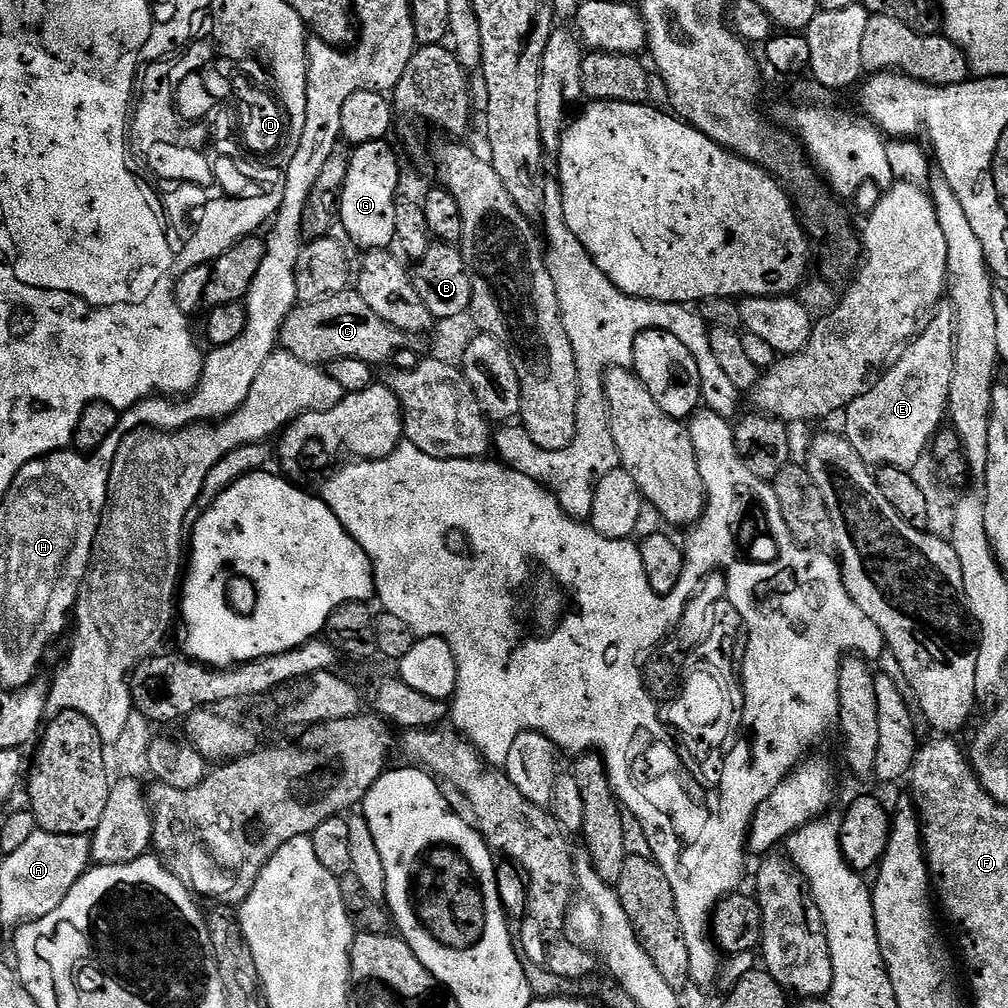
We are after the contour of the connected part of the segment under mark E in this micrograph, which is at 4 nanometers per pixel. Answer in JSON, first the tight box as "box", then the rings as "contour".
{"box":[842,307,956,471],"contour":[[[941,307],[930,322],[930,326],[926,326],[926,330],[922,330],[916,339],[911,341],[899,353],[898,359],[895,362],[889,363],[887,367],[879,373],[878,379],[869,387],[868,391],[856,399],[853,404],[849,404],[846,411],[843,413],[844,428],[842,427],[842,435],[848,439],[850,446],[854,446],[854,450],[858,450],[858,454],[864,460],[865,464],[869,466],[886,466],[894,465],[898,469],[904,471],[913,471],[915,465],[919,462],[923,452],[932,443],[932,437],[941,431],[940,423],[945,423],[946,413],[948,410],[948,399],[950,398],[950,382],[954,379],[954,354],[956,353],[956,319],[952,316],[951,307]]]}

